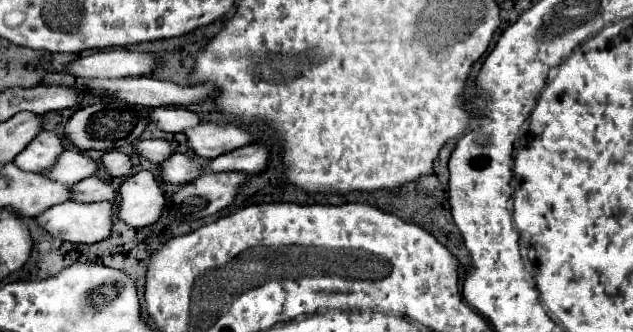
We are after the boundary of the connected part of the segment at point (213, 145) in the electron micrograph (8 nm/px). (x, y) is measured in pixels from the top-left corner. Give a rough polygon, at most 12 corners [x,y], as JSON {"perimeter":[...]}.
{"perimeter":[[212,122],[186,132],[196,156],[216,158],[254,140],[234,124]]}

